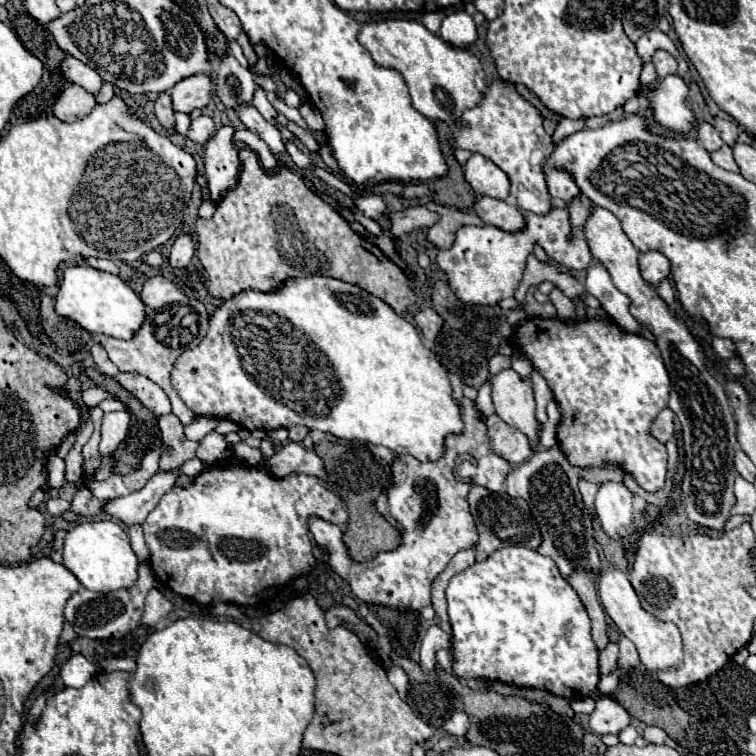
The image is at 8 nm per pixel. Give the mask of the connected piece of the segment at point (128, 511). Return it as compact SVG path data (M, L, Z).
M156 473L138 493L130 493L126 497L118 497L106 501L104 511L112 517L118 517L126 525L144 523L148 513L158 505L160 497L170 491L176 483L176 473Z

